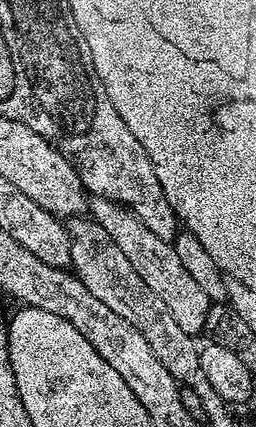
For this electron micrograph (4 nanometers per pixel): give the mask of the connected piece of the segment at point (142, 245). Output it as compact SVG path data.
M93 198L90 215L98 225L102 225L102 229L106 229L106 233L110 233L110 237L114 237L114 245L118 245L122 253L126 253L126 258L130 260L130 265L134 265L138 277L142 277L142 281L146 281L146 285L150 285L150 289L154 289L154 293L158 293L158 297L166 301L174 322L181 327L182 333L199 336L206 325L206 313L210 313L213 301L206 297L205 291L196 284L194 277L186 273L182 261L178 261L175 246L150 233L150 229L146 229L146 225L129 207L115 203L112 199Z

